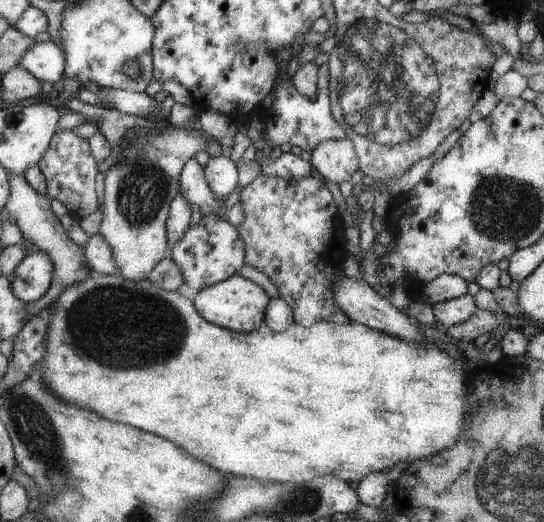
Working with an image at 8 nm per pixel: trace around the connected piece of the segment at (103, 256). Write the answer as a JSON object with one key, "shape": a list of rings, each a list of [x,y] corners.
{"shape":[[[100,233],[89,237],[88,243],[84,248],[84,260],[86,266],[92,270],[92,273],[97,275],[116,275],[118,266],[112,254],[112,248],[108,240]]]}

